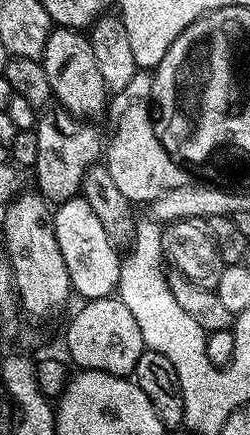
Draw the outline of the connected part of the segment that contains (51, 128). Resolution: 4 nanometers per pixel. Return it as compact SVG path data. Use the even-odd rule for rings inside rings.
M58 106L40 111L34 131L37 134L37 162L33 175L39 185L37 190L44 200L58 206L69 198L80 195L79 187L85 176L85 170L93 166L101 156L101 140L94 123L74 116Z

